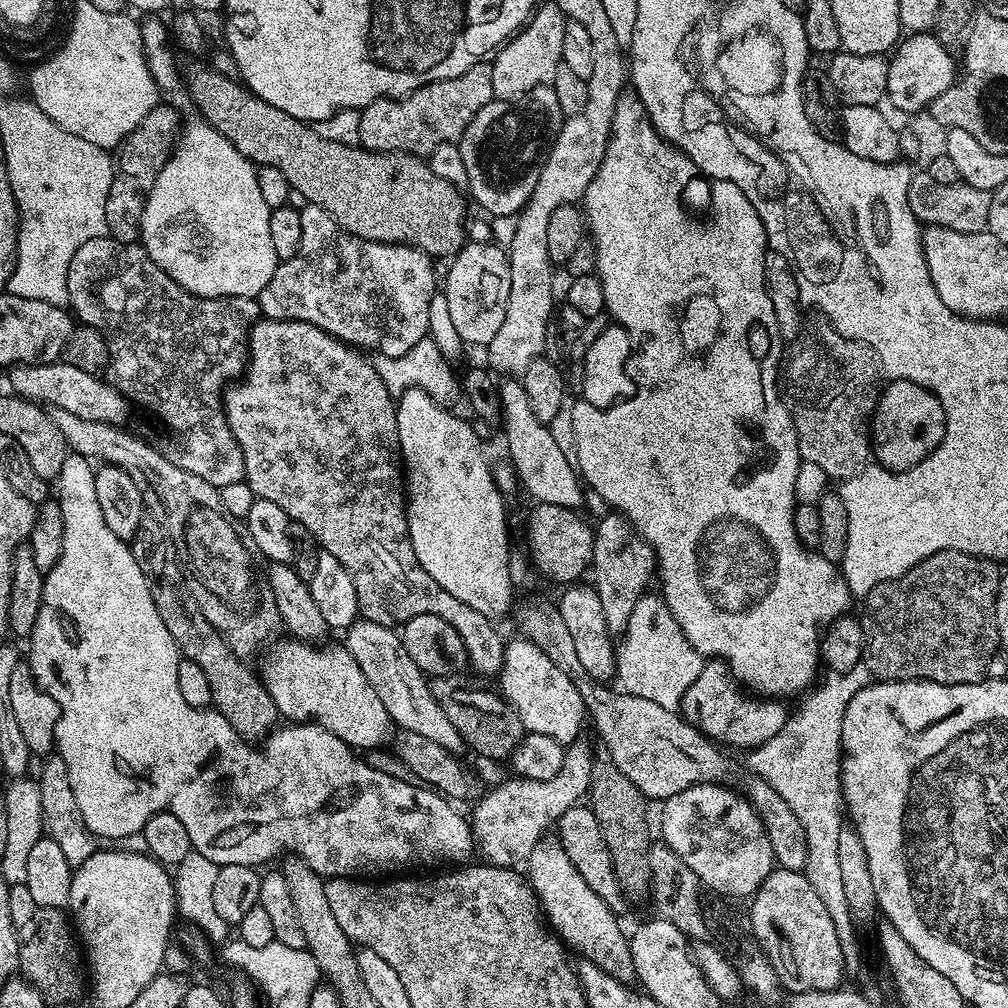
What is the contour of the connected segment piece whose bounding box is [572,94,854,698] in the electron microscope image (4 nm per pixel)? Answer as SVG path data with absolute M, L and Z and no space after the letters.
M625 94L621 96L618 102L616 113L612 119L612 139L608 141L608 149L602 158L602 166L598 170L594 182L590 182L590 186L586 190L586 194L582 201L582 211L586 221L587 231L590 233L592 245L596 247L595 275L599 276L602 282L602 294L604 295L606 312L615 323L623 326L623 328L632 335L633 341L638 342L639 355L640 352L644 355L644 361L640 364L640 368L644 373L641 374L640 380L638 376L638 387L633 391L632 395L626 400L612 404L609 408L590 406L590 402L586 402L582 398L577 399L575 403L572 404L575 467L578 469L583 483L587 485L591 491L593 488L593 490L609 504L607 507L611 509L611 511L619 512L621 516L626 517L626 519L631 522L632 529L634 529L634 531L654 550L658 569L658 584L660 580L661 588L659 588L659 591L663 595L666 606L670 606L670 614L674 614L678 626L686 634L686 638L694 646L694 650L698 650L700 655L705 658L715 658L724 661L737 681L739 681L749 693L755 694L761 698L785 698L784 696L792 696L795 692L801 691L800 693L803 693L805 690L813 687L814 681L818 676L816 667L819 669L822 664L820 654L822 630L827 628L833 620L837 620L838 617L845 615L845 613L849 611L848 603L853 603L854 597L848 588L848 584L844 580L843 571L841 571L835 563L827 561L826 558L820 555L819 551L805 548L794 530L794 518L792 516L796 512L797 505L795 498L795 478L798 477L801 458L800 451L798 450L798 434L794 430L794 422L792 421L791 414L788 412L788 405L785 397L778 387L778 361L782 356L782 337L780 335L780 329L776 327L774 306L772 305L772 300L768 296L766 275L764 276L764 271L768 268L770 249L768 246L768 235L762 226L762 218L758 218L758 210L754 210L750 198L746 198L746 194L742 194L742 190L738 190L738 186L734 186L734 182L708 179L704 173L698 170L698 166L694 166L694 162L690 162L690 158L681 148L675 148L669 140L665 140L663 136L659 136L659 134L656 133L656 127L648 121L647 116L644 114L644 103L640 101L640 97L635 94Z

